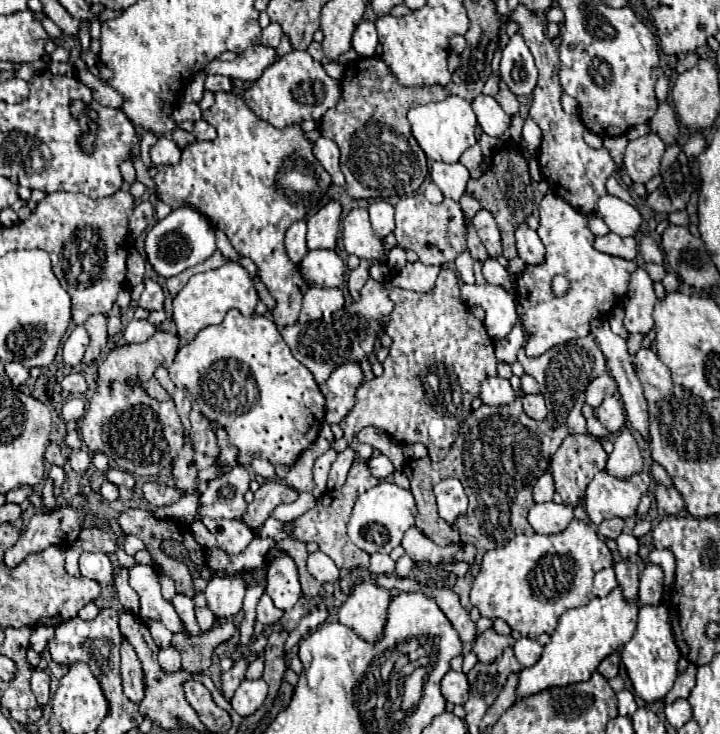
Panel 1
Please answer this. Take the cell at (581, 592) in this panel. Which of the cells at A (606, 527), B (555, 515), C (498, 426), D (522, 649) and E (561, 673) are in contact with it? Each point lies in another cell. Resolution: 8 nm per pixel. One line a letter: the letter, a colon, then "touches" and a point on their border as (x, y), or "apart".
A: touches (599, 534)
B: touches (555, 533)
C: touches (502, 546)
D: touches (528, 637)
E: touches (565, 611)

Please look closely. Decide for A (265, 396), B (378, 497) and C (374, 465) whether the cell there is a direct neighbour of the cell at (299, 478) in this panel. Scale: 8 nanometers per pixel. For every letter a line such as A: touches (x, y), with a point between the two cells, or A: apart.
A: touches (302, 452)
B: apart
C: apart

